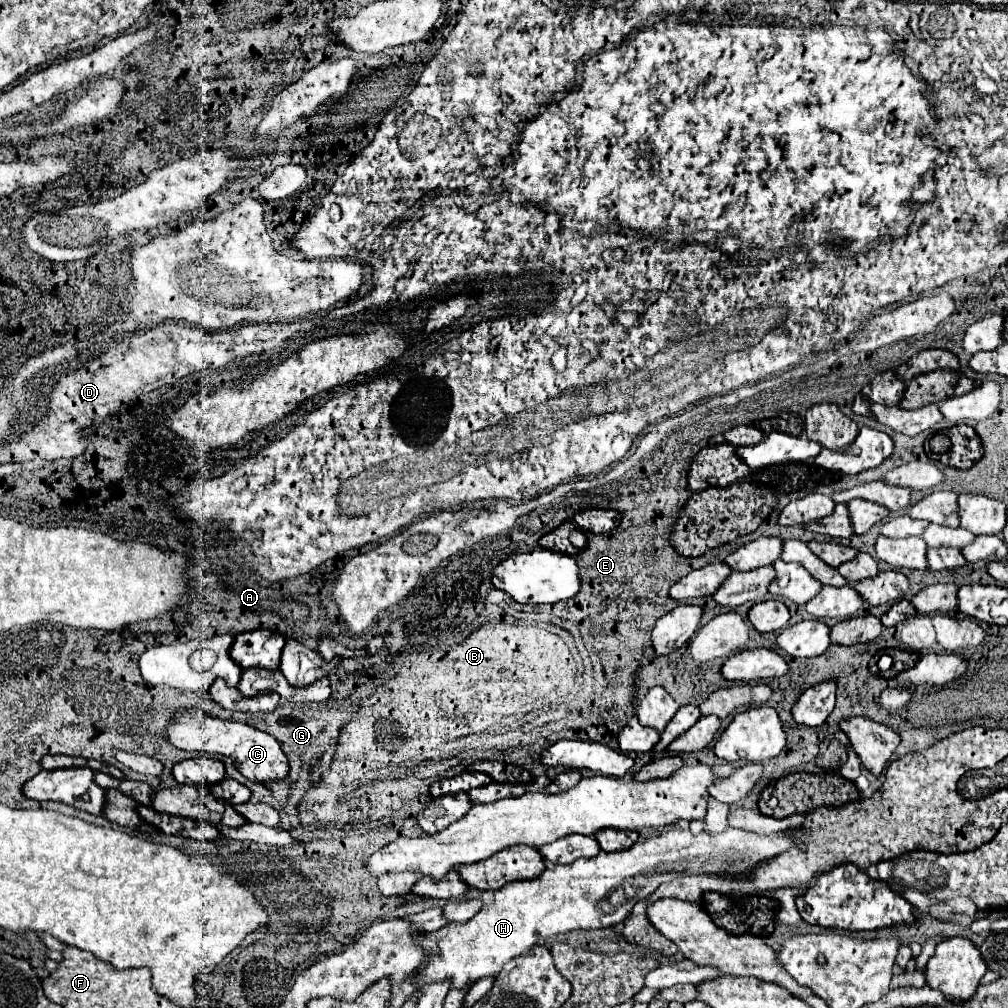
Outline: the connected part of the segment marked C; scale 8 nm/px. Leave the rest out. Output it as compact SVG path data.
M179 711L175 721L169 725L167 737L175 747L185 751L221 753L231 757L235 767L241 771L241 775L257 783L271 783L271 781L285 779L289 775L289 761L285 753L281 751L279 743L275 741L275 737L245 723L221 721L201 711Z

